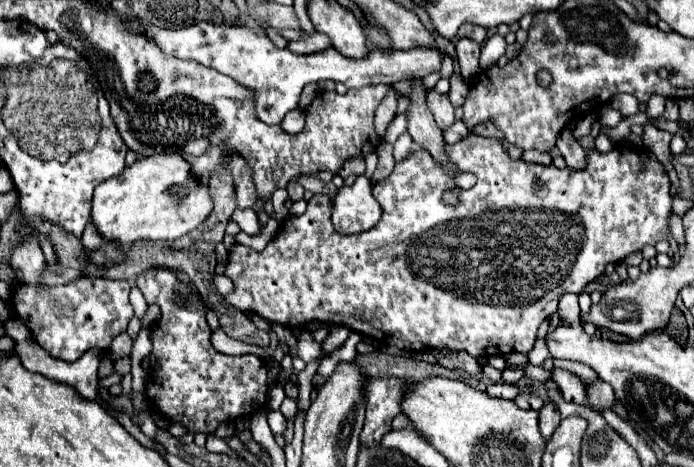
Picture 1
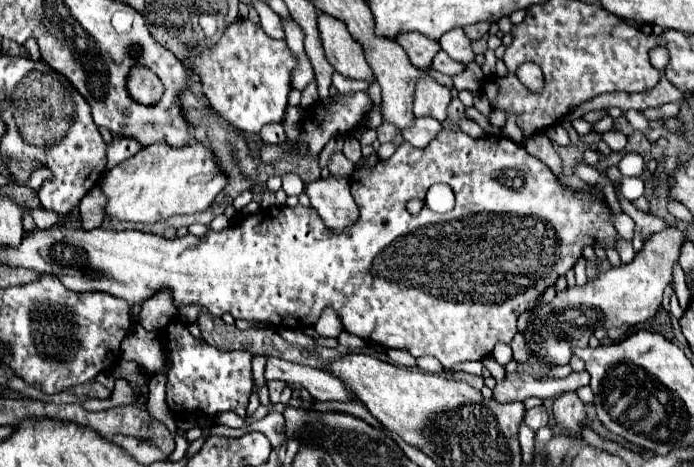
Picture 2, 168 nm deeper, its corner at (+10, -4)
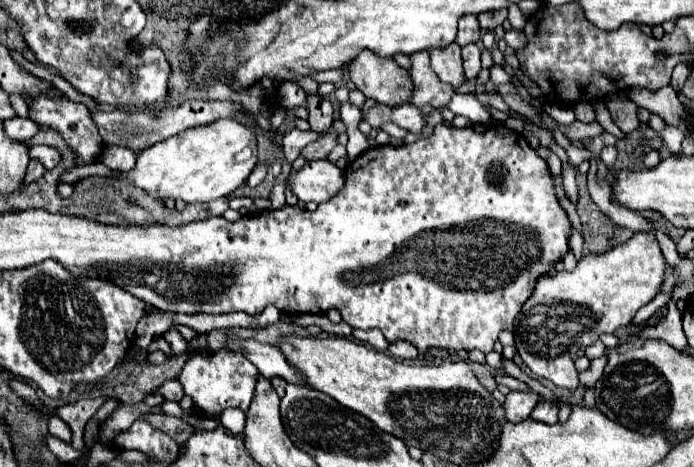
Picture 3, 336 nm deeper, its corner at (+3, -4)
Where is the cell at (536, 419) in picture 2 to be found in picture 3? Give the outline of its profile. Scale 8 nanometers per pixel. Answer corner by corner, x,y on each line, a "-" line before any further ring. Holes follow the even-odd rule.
541,400
533,412
531,412
531,418
537,420
537,422
545,422
545,424
555,424
557,422
557,412
559,412
559,406
547,402
547,400

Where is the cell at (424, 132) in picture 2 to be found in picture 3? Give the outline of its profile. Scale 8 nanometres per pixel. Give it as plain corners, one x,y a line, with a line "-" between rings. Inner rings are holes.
407,102
407,104
401,104
401,106
393,108
391,122
395,122
399,128
419,136
425,126
435,126
435,124
443,122
443,116
441,116
439,110
433,110
429,114
421,114
419,108
415,108
413,104

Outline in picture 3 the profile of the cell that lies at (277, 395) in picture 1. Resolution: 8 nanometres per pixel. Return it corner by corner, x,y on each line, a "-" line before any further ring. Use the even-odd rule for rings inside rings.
231,338
229,344
227,344
229,350
235,350
235,352
243,352
243,356
247,356
261,372
261,376
265,378
283,378
291,384
301,384
301,386
309,386
303,378
303,372
297,370
297,366
289,366
289,360
285,360
283,352
273,348
273,346
267,346
267,344
261,344
257,340
235,340

